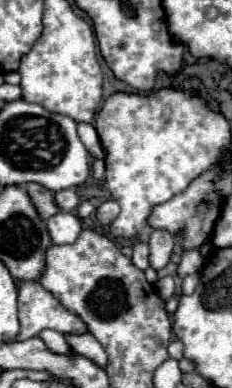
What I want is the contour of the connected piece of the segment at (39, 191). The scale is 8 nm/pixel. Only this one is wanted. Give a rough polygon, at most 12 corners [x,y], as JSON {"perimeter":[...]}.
{"perimeter":[[25,184],[39,216],[51,218],[59,212],[53,192],[37,184]]}

